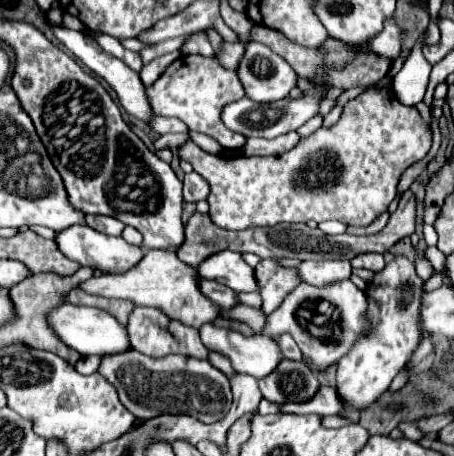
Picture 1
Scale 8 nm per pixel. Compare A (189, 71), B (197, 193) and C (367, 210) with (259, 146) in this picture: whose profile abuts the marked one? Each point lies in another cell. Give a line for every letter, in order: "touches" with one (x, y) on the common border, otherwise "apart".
A: touches (242, 145)
B: apart
C: touches (269, 155)

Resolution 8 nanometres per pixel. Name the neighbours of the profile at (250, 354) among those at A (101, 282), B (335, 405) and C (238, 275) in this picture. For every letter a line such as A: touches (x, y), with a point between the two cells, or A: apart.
A: touches (204, 323)
B: apart
C: apart

